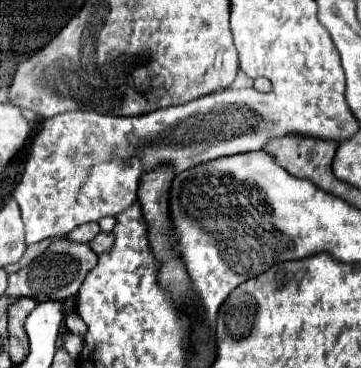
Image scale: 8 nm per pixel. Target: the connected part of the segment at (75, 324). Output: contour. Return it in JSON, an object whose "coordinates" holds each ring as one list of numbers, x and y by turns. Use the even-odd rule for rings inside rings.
{"coordinates":[[72,313,72,315,66,317,66,327,68,327,68,331,78,333,78,335,86,333,86,323,82,321,82,317,78,313]]}

